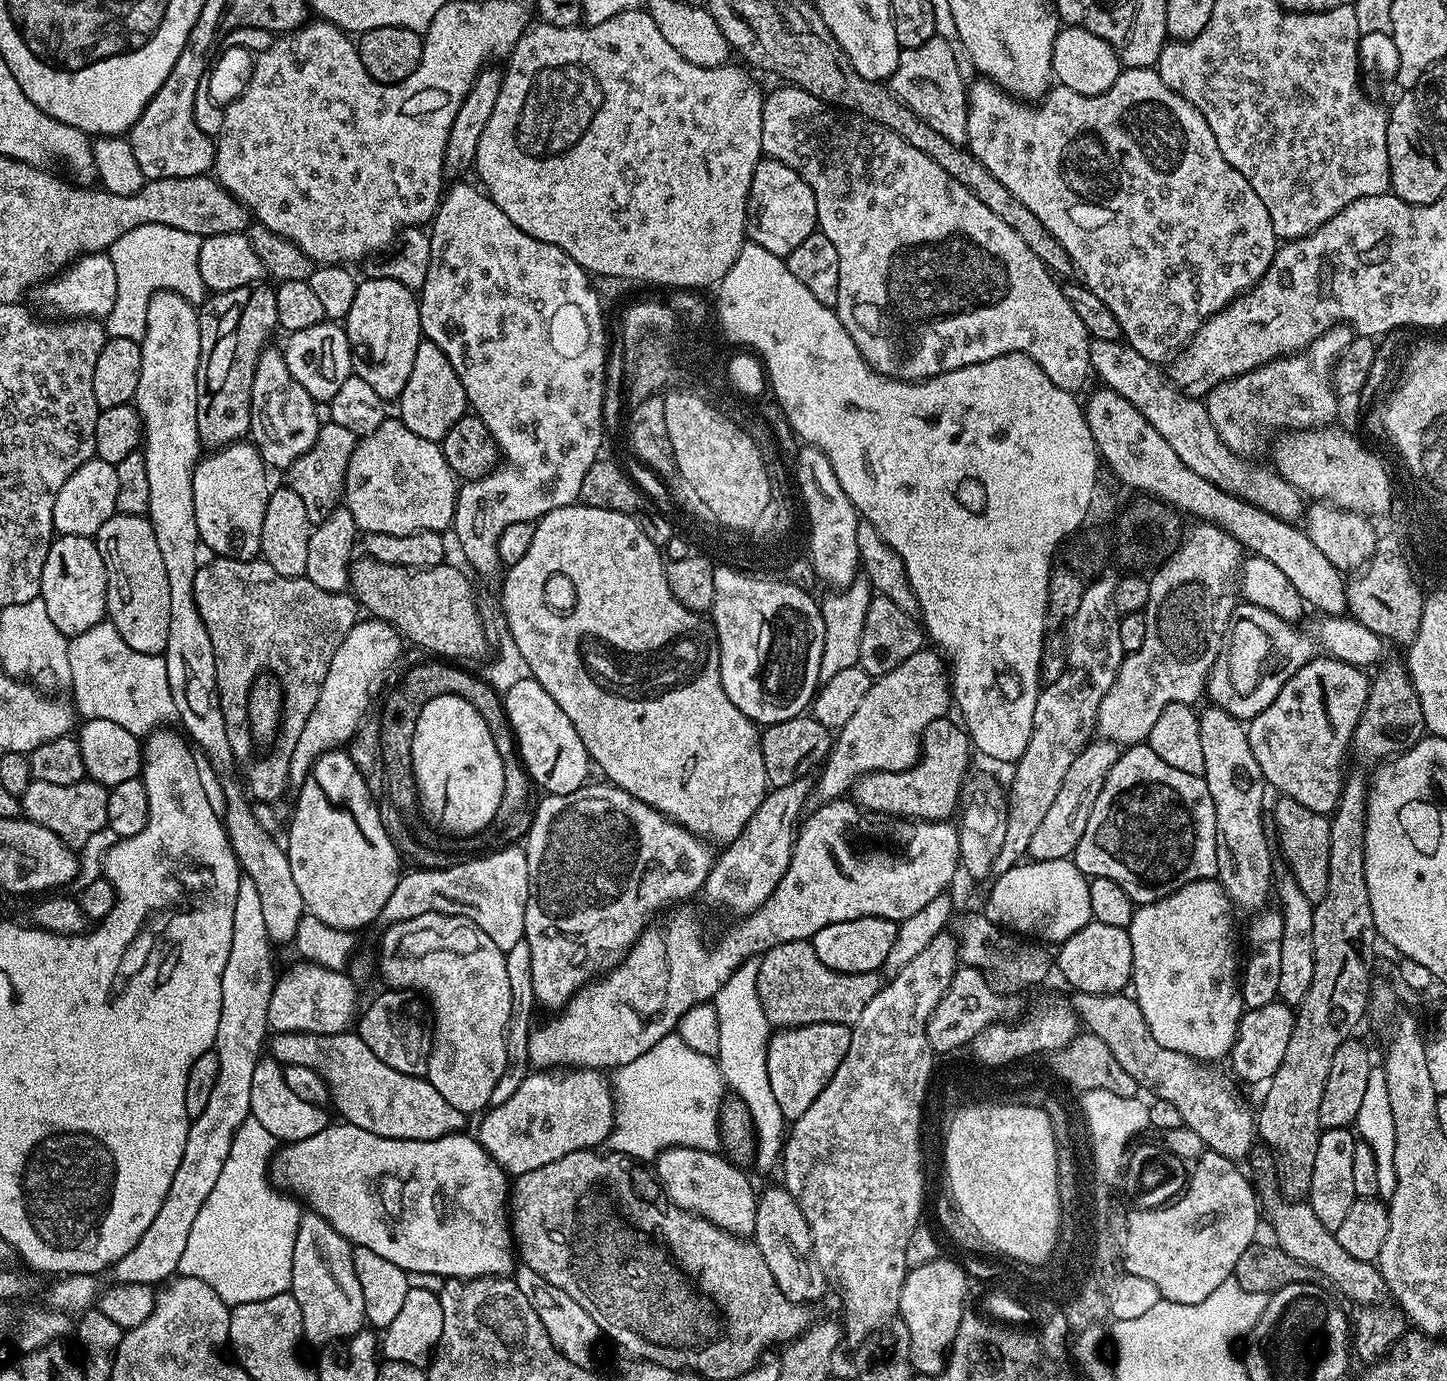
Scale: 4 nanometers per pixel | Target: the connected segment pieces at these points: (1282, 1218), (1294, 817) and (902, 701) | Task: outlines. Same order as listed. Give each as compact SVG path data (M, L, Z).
M1284 1202L1276 1204L1269 1210L1268 1216L1272 1219L1272 1232L1275 1243L1290 1258L1298 1258L1298 1262L1306 1262L1306 1266L1314 1266L1321 1277L1329 1280L1344 1296L1349 1296L1356 1306L1379 1305L1389 1295L1386 1282L1382 1278L1379 1267L1367 1260L1359 1260L1346 1254L1342 1246L1338 1246L1336 1233L1331 1232L1322 1222L1318 1222L1318 1214L1307 1202Z
M1280 796L1276 809L1271 809L1270 820L1276 823L1276 832L1280 835L1280 848L1284 851L1284 860L1288 863L1287 871L1298 882L1302 894L1313 902L1326 898L1326 888L1330 886L1330 826L1331 819L1325 813L1306 810L1302 802L1294 802L1294 798Z
M928 648L920 649L910 656L910 658L906 658L905 662L902 662L901 665L896 666L894 670L890 670L890 672L886 675L882 675L877 677L873 684L866 692L864 698L862 698L861 705L855 710L853 717L846 722L846 726L840 728L837 731L834 743L832 745L832 749L828 754L827 759L821 765L819 769L820 778L816 778L814 782L814 796L817 801L821 803L828 803L832 800L841 799L856 783L857 780L860 780L862 776L868 775L872 772L901 772L902 770L910 769L917 763L920 756L920 750L923 747L923 734L930 724L930 722L934 722L936 720L943 719L949 712L947 712L948 708L951 709L952 699L951 699L951 681L950 676L943 660L943 657L934 650L930 652Z

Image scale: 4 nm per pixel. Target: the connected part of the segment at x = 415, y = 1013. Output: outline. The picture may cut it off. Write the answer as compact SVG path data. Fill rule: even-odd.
M384 990L381 996L374 997L372 1005L359 1013L358 1035L393 1070L418 1077L427 1073L428 1055L432 1049L430 1016L425 1001L415 991Z

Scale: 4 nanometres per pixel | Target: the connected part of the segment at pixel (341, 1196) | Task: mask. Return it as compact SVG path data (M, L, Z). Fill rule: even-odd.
M347 1122L339 1123L329 1123L328 1127L305 1140L285 1143L271 1161L271 1179L281 1189L287 1190L293 1197L303 1201L305 1205L308 1203L312 1207L309 1209L315 1215L326 1218L326 1222L330 1222L330 1226L334 1226L338 1234L345 1236L349 1244L356 1248L374 1250L378 1258L386 1258L386 1262L394 1262L394 1266L398 1266L403 1272L409 1274L421 1272L424 1276L440 1276L439 1278L465 1281L486 1276L504 1278L517 1267L518 1256L514 1251L510 1223L510 1180L498 1162L483 1149L476 1138L471 1135L470 1137L464 1136L465 1134L449 1134L433 1140L395 1140L394 1138L382 1138L378 1134L370 1134L370 1130L362 1130Z

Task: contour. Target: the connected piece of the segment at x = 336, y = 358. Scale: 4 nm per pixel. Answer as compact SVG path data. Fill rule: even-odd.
M325 322L310 326L310 330L298 330L287 337L288 345L282 348L290 374L302 382L306 394L310 394L317 402L331 402L342 387L342 382L353 375L352 347L347 331L340 327L339 323Z

